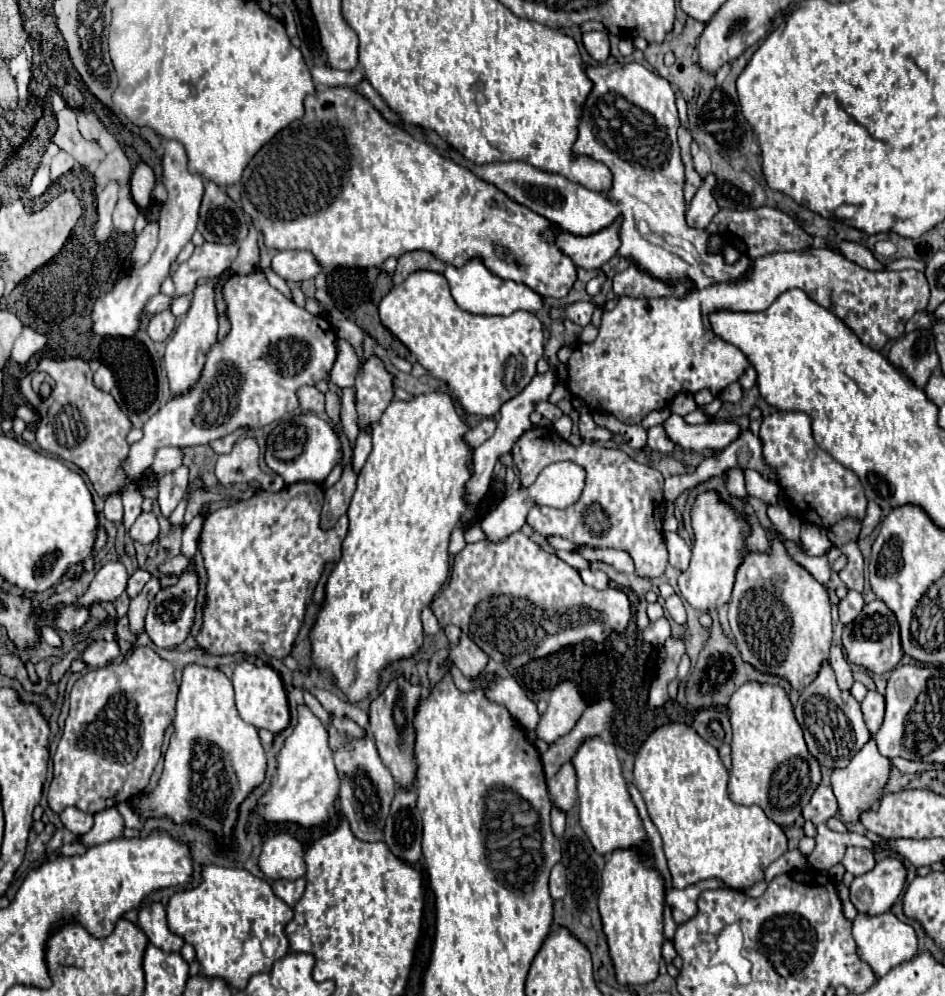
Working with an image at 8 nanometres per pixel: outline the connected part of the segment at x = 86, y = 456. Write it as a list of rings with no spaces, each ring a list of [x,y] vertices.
[[[42,359],[36,371],[46,371],[56,381],[52,395],[48,399],[40,399],[38,393],[34,393],[34,389],[30,387],[30,379],[34,373],[26,375],[20,381],[20,393],[40,413],[40,421],[36,425],[36,443],[46,453],[60,455],[60,459],[78,465],[88,475],[100,497],[116,493],[116,487],[120,487],[120,479],[124,479],[124,475],[120,475],[120,463],[124,461],[124,455],[128,455],[130,447],[126,443],[126,435],[132,429],[130,419],[120,411],[110,393],[104,393],[94,387],[92,371],[86,361]]]

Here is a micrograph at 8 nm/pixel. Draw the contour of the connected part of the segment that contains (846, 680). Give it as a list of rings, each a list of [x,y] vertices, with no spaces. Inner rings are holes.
[[[832,645],[830,649],[830,665],[836,673],[836,681],[838,681],[838,687],[840,689],[850,689],[854,679],[852,679],[852,671],[850,671],[850,665],[848,661],[844,659],[844,653],[842,653],[842,647],[836,647]]]

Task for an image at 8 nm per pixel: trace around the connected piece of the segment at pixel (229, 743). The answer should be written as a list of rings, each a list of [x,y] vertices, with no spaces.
[[[188,663],[182,671],[174,733],[164,759],[158,787],[140,799],[140,815],[168,815],[176,823],[198,821],[214,831],[220,843],[230,841],[238,805],[264,781],[266,755],[256,727],[244,723],[234,703],[232,681],[220,671]]]

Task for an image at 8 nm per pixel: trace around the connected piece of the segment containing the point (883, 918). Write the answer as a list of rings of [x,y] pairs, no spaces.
[[[890,911],[882,913],[882,915],[876,915],[876,917],[858,915],[854,919],[852,935],[854,935],[856,947],[858,947],[860,959],[870,965],[870,969],[876,977],[884,977],[892,967],[896,967],[904,961],[910,961],[918,951],[918,941],[916,941],[914,929],[906,923],[900,923]]]

